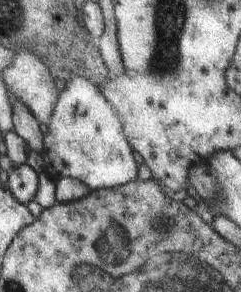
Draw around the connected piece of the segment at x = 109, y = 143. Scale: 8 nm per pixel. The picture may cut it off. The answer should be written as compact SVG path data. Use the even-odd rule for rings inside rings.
M75 76L60 93L52 122L46 134L44 171L56 182L74 177L84 181L91 189L109 189L134 182L139 175L133 151L123 135L119 115L107 101L91 78Z

